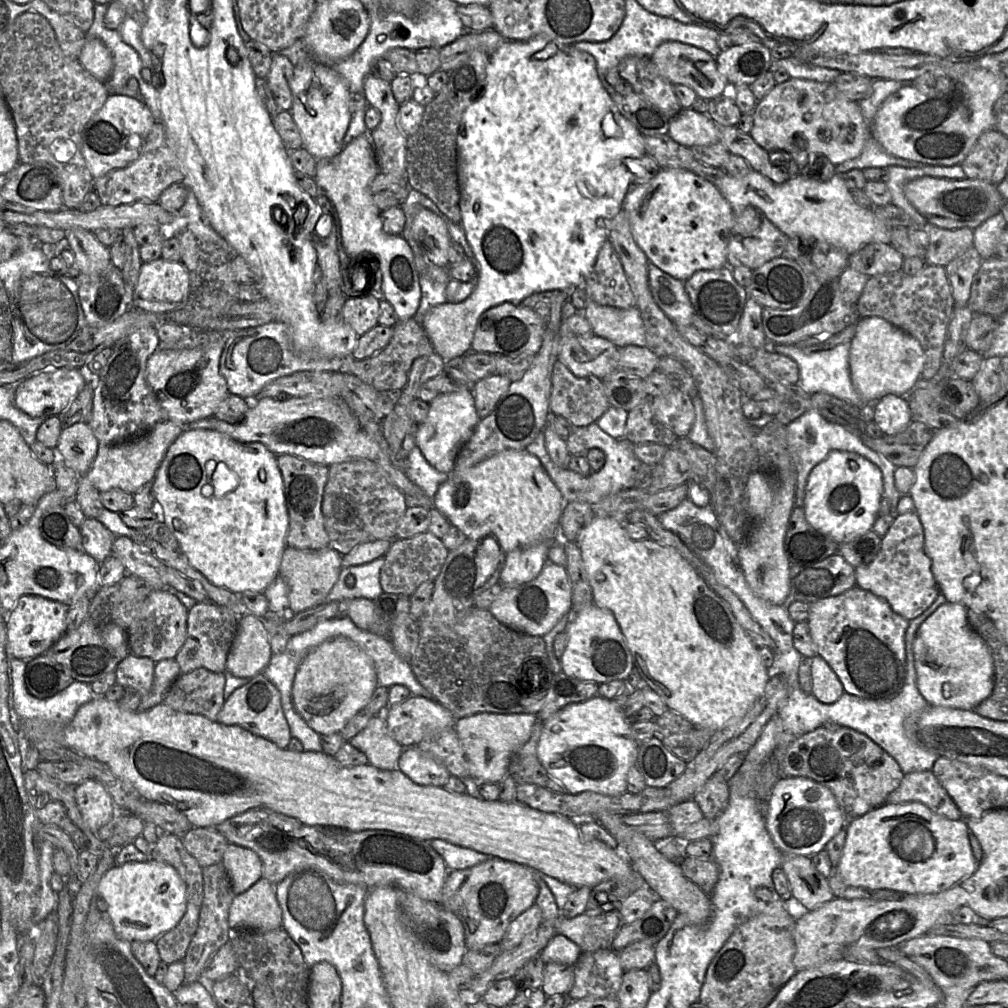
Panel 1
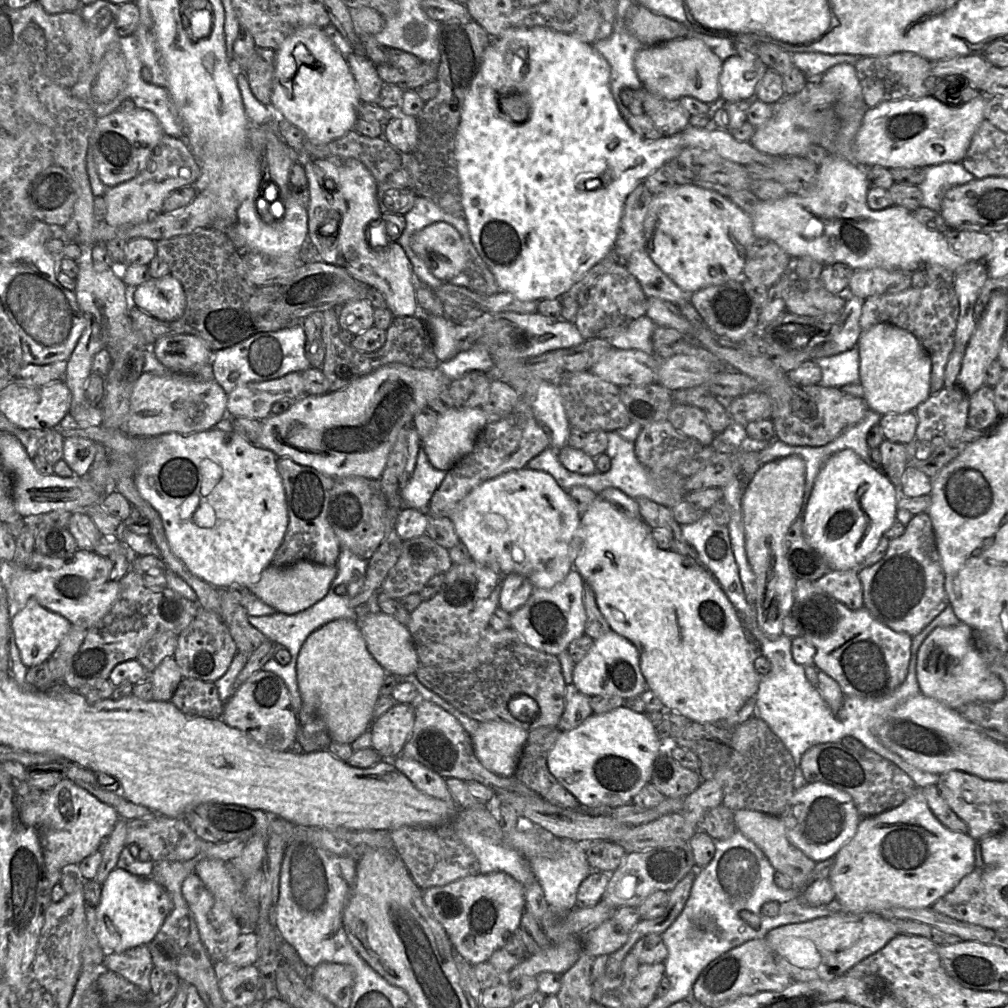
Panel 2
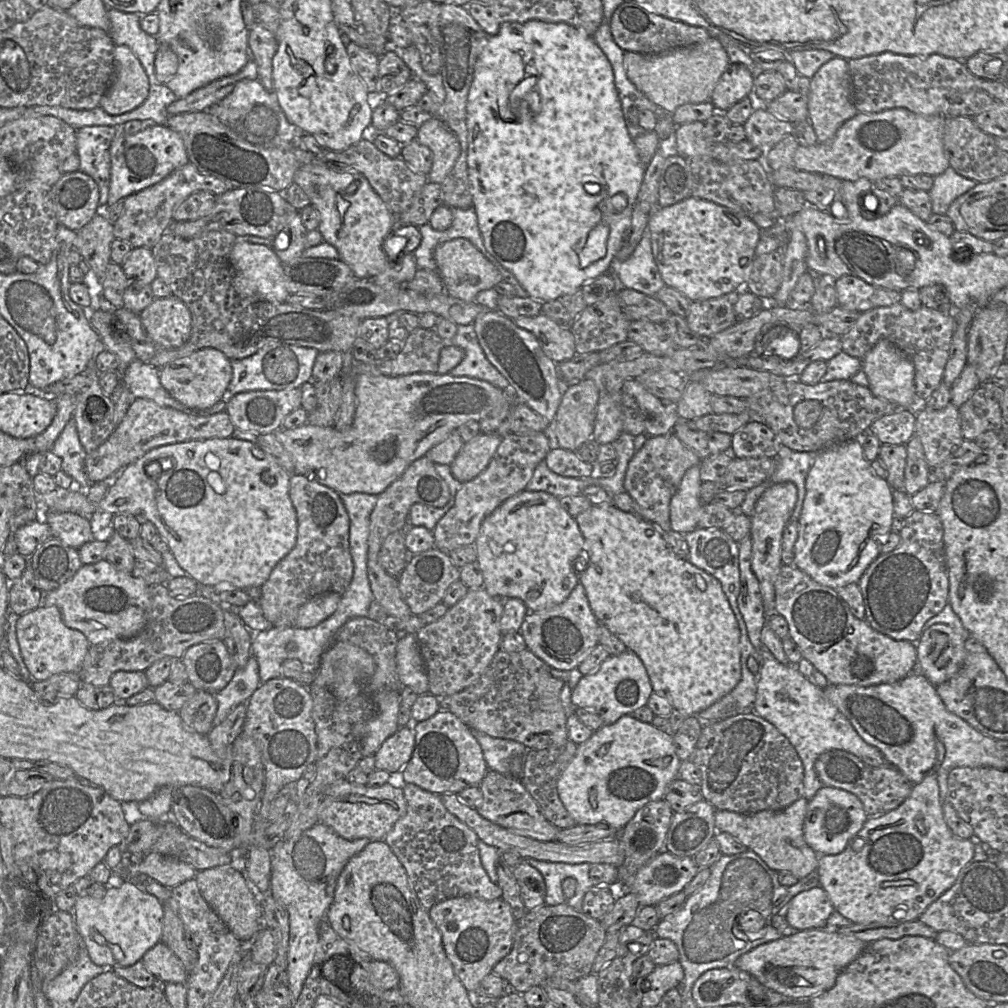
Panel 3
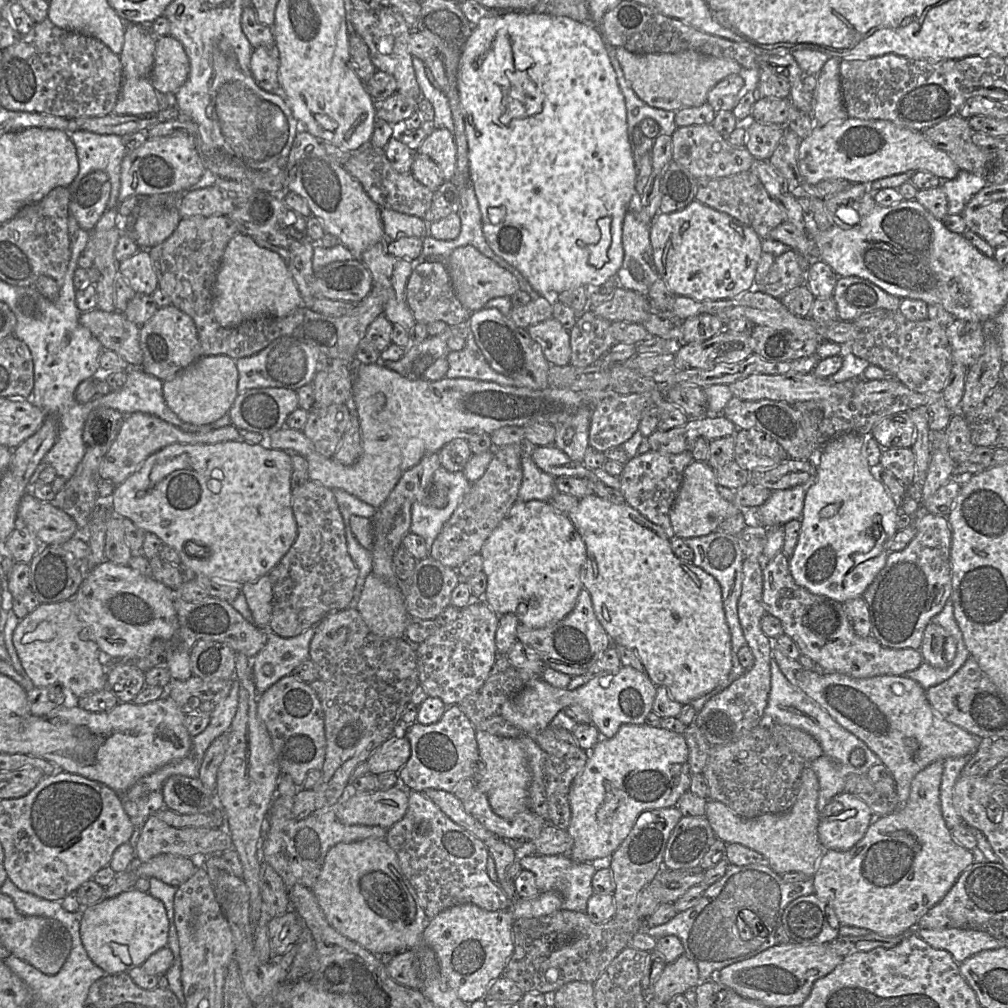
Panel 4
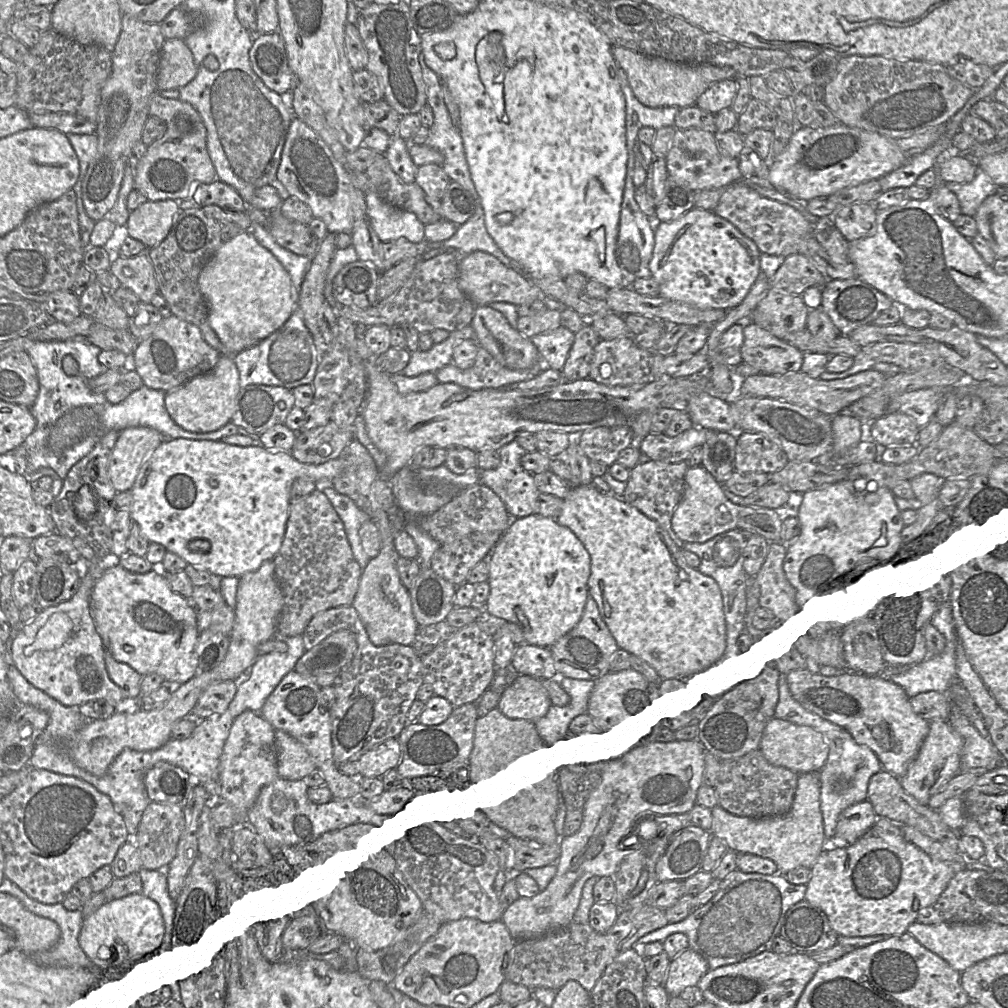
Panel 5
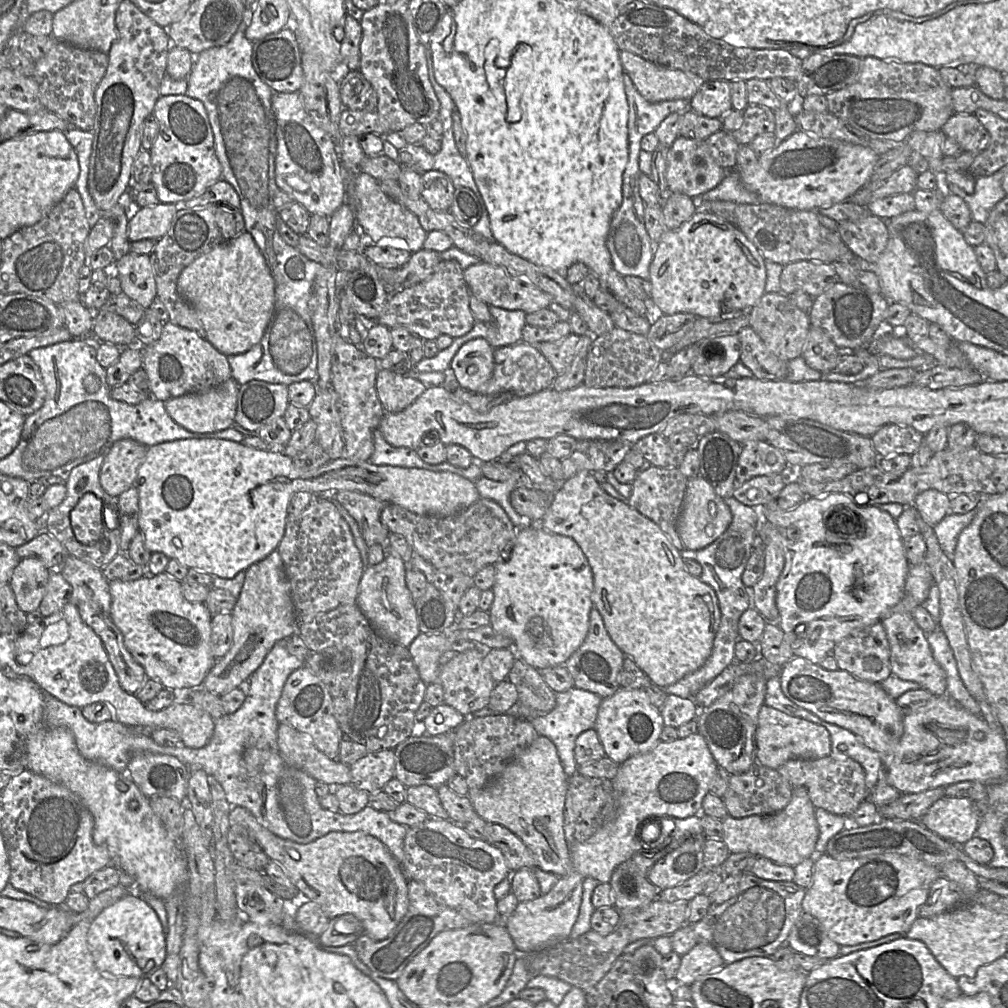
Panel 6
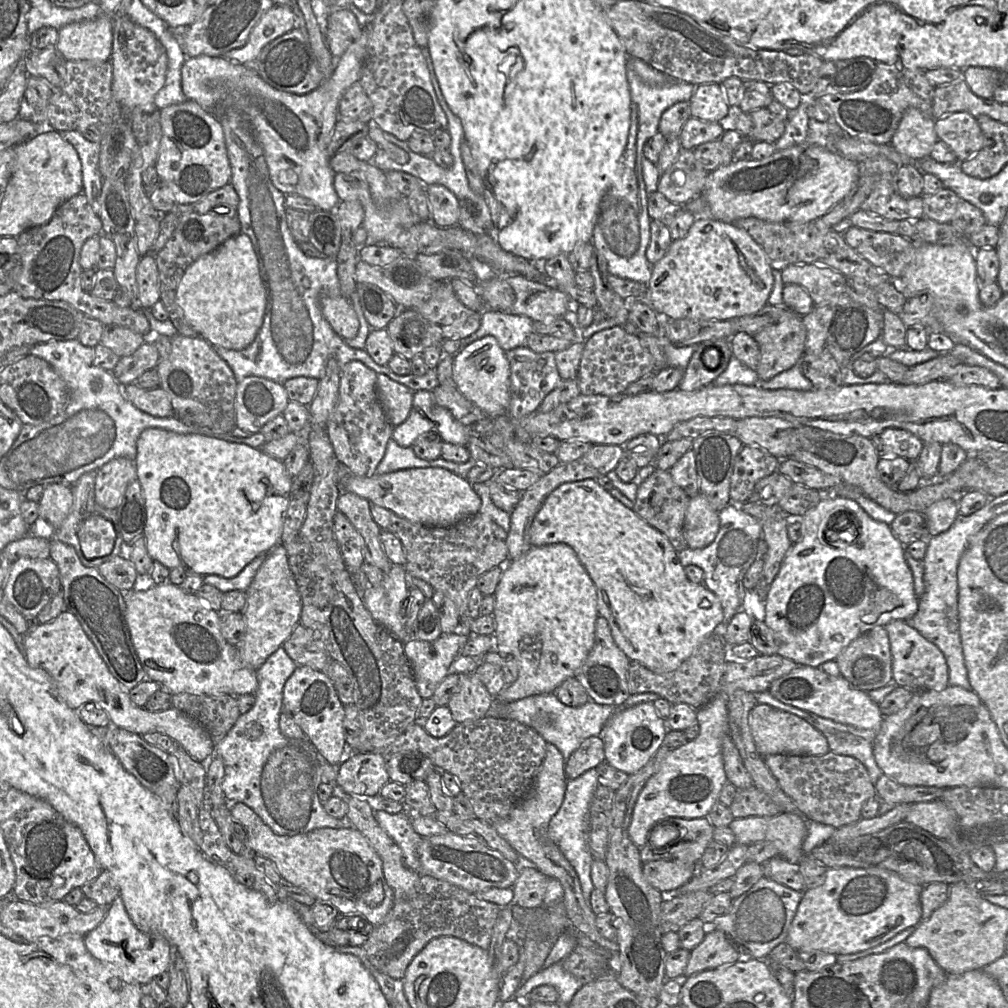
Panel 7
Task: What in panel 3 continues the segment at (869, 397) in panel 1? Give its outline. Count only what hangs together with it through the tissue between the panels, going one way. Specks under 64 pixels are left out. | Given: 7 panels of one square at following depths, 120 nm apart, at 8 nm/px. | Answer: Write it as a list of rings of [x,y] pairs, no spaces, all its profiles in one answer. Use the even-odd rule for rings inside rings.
[[[887,339],[878,341],[861,360],[862,368],[868,378],[868,388],[876,397],[895,404],[900,409],[918,409],[921,403],[916,395],[915,369],[911,359],[894,343]]]

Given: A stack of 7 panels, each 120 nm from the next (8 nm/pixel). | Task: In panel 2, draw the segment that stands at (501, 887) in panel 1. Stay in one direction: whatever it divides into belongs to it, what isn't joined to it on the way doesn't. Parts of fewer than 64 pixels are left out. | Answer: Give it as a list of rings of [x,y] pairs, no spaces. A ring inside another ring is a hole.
[[[505,872],[479,873],[424,890],[423,902],[433,918],[444,928],[454,949],[474,966],[487,962],[492,953],[504,946],[519,927],[525,910],[525,887]]]

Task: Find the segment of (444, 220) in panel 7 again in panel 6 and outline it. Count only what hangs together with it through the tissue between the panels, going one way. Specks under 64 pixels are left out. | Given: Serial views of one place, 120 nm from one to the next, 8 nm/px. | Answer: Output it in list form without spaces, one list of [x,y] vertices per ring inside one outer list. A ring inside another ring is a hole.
[[[429,170],[421,173],[421,197],[434,210],[449,211],[455,187],[445,173]]]

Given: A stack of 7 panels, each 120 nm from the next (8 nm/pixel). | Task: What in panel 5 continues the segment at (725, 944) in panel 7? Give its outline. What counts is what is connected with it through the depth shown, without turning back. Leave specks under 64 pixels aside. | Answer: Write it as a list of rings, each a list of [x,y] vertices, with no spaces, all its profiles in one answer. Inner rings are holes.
[[[687,948],[671,960],[663,986],[671,997],[679,996],[685,988],[697,987],[709,970],[707,960]]]

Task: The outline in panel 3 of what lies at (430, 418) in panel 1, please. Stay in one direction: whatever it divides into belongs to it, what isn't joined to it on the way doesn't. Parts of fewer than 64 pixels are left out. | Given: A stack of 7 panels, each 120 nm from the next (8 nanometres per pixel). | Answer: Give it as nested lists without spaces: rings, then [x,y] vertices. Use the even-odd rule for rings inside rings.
[[[481,432],[464,442],[453,462],[449,465],[453,476],[460,482],[467,482],[479,475],[494,455],[501,437]]]

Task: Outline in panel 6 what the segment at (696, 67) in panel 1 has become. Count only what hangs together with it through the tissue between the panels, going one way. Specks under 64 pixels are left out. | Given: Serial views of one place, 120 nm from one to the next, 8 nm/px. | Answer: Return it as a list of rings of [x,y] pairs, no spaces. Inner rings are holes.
[[[621,50],[620,59],[639,93],[649,102],[690,100],[705,83],[693,74],[655,64],[629,51]]]

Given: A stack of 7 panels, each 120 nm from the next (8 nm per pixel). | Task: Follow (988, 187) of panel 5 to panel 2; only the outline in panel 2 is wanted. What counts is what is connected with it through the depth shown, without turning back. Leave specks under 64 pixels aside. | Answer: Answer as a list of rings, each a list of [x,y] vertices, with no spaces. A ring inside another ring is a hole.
[[[961,162],[929,166],[924,169],[924,172],[924,180],[918,186],[922,193],[921,207],[929,208],[937,213],[940,213],[943,197],[949,189],[974,179]]]

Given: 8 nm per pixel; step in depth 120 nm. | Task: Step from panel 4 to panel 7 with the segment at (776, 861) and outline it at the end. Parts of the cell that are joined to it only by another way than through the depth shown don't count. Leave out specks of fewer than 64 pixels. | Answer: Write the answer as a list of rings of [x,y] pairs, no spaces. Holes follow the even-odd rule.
[[[782,812],[771,817],[734,818],[729,827],[735,834],[736,844],[770,841],[777,846],[780,857],[799,864],[805,855],[802,845],[807,835],[807,820],[794,813]]]

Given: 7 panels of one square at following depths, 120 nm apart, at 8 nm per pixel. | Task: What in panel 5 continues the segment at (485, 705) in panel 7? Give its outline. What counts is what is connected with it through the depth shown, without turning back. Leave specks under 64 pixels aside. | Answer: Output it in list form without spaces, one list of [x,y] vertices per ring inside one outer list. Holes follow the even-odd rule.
[[[477,622],[458,629],[448,640],[441,642],[428,653],[422,655],[421,664],[424,683],[431,685],[434,694],[446,699],[454,708],[465,704],[476,704],[478,710],[477,702],[488,687],[492,690],[504,692],[506,688],[513,684],[518,676],[512,667],[495,670],[494,639],[492,636],[482,631]]]

